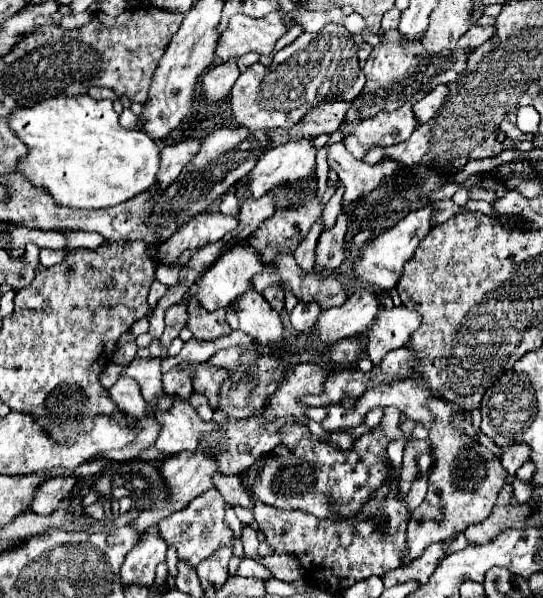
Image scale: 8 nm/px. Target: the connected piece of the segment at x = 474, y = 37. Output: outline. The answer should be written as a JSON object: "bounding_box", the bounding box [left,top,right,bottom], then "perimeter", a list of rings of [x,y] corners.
{"bounding_box":[457,25,495,49],"perimeter":[[[471,25],[469,31],[457,41],[457,47],[459,47],[459,49],[479,47],[479,45],[483,45],[485,41],[489,41],[489,37],[493,37],[493,35],[495,35],[495,25],[487,25],[487,27]]]}

